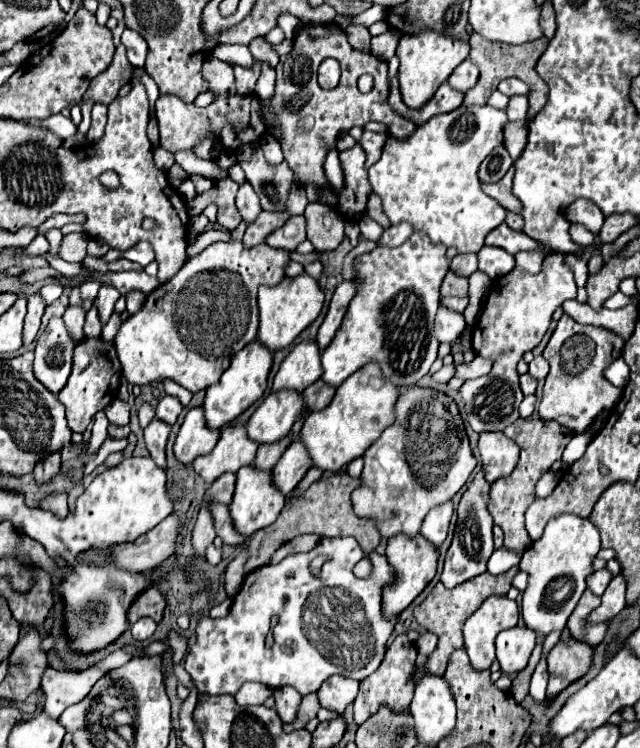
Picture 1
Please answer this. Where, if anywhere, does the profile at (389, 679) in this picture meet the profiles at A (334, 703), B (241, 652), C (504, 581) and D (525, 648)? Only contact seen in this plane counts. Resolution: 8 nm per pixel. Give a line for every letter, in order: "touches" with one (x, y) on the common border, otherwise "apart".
A: touches (357, 693)
B: touches (377, 667)
C: touches (411, 675)
D: apart

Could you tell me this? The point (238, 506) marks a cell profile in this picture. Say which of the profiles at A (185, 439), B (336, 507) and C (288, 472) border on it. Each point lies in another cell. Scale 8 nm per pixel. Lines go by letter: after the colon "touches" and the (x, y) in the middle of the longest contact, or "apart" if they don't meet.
A: apart
B: touches (275, 519)
C: touches (275, 485)

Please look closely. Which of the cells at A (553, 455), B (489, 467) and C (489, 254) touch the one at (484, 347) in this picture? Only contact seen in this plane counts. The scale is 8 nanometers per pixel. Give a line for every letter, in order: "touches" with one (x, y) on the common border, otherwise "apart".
A: touches (511, 424)
B: touches (491, 431)
C: touches (505, 274)

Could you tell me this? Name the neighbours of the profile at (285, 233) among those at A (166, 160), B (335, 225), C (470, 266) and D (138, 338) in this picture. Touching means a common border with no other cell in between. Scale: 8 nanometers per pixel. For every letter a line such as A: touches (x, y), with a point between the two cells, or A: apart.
A: apart
B: touches (305, 226)
C: apart
D: touches (276, 248)

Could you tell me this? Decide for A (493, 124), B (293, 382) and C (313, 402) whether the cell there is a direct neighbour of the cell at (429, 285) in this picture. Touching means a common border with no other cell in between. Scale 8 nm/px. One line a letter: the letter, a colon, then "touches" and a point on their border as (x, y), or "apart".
A: touches (430, 238)
B: touches (321, 364)
C: touches (328, 382)

